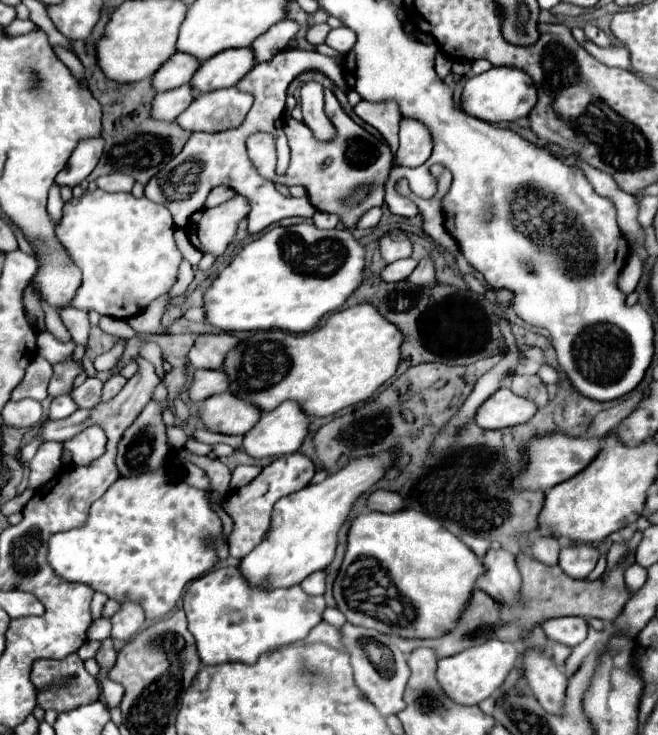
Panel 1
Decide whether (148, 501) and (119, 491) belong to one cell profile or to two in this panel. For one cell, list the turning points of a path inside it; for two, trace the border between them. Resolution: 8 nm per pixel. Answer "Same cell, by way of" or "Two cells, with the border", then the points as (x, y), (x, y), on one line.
Same cell, by way of (134, 490)

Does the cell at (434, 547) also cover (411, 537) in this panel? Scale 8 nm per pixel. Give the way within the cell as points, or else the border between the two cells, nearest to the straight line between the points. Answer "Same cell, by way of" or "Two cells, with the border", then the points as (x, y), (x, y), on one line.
Same cell, by way of (429, 549)

